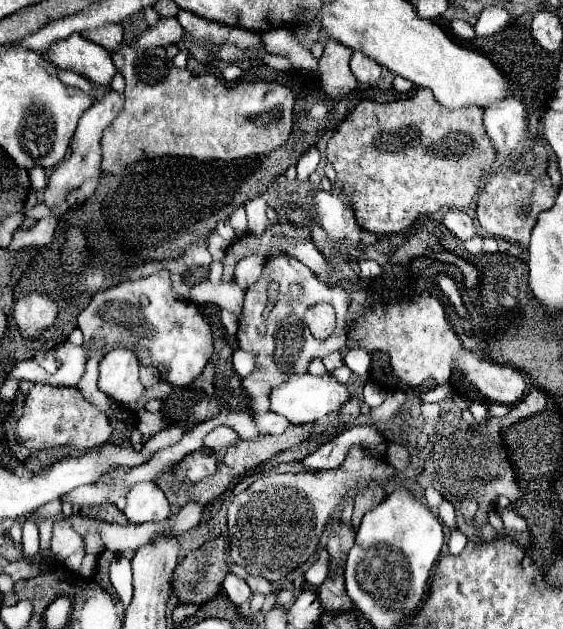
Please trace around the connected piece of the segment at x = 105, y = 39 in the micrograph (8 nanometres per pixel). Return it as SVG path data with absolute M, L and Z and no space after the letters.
M108 23L108 25L102 25L98 29L84 31L82 35L86 35L90 41L102 45L104 49L114 51L122 43L122 33L124 33L124 29L120 23Z

